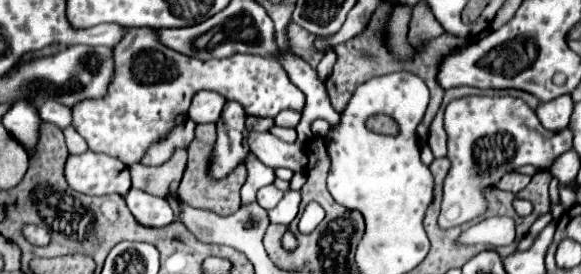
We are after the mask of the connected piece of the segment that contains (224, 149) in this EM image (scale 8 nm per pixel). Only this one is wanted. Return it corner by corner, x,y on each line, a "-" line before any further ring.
239,102
225,104
221,118
217,122
217,144
215,144
215,158
213,158
215,178
227,176
247,156
249,152
247,132
243,132
247,130
245,118
247,114

